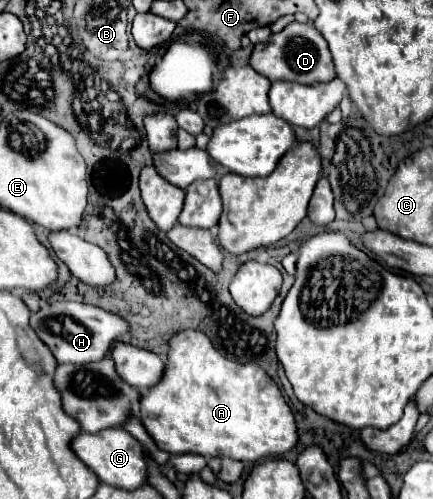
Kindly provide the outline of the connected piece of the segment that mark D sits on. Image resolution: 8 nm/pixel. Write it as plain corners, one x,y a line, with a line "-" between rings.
297,21
289,23
281,33
271,35
267,43
255,45
249,65
265,75
269,81
295,81
303,85
313,85
329,83
331,79
335,79
335,65
325,37
313,25

